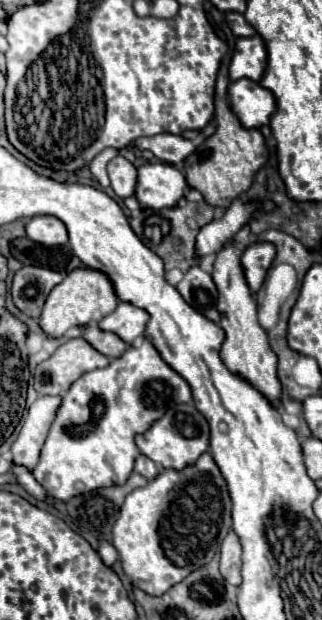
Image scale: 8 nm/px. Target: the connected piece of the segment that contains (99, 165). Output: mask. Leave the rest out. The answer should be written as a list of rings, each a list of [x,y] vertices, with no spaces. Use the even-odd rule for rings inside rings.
[[[103,150],[101,154],[97,154],[97,158],[93,158],[93,162],[89,164],[89,170],[93,172],[93,176],[99,180],[99,184],[103,188],[109,188],[109,176],[107,176],[107,164],[111,158],[115,158],[119,152],[117,150]]]

